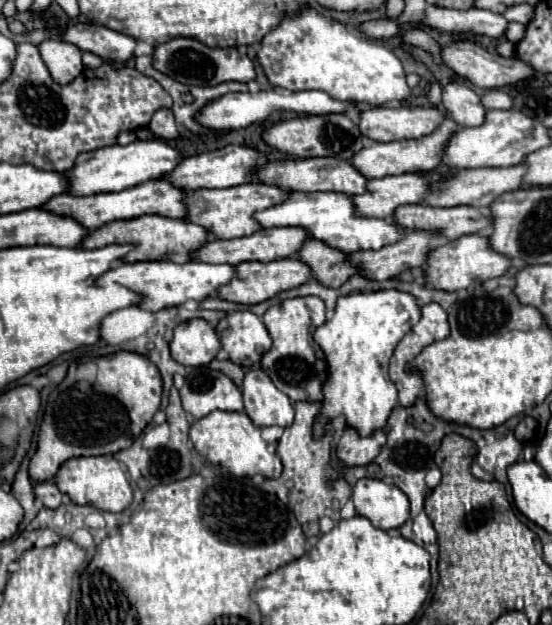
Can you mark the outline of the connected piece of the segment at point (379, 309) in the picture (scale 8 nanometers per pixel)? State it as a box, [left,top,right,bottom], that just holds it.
[313,288,419,436]

